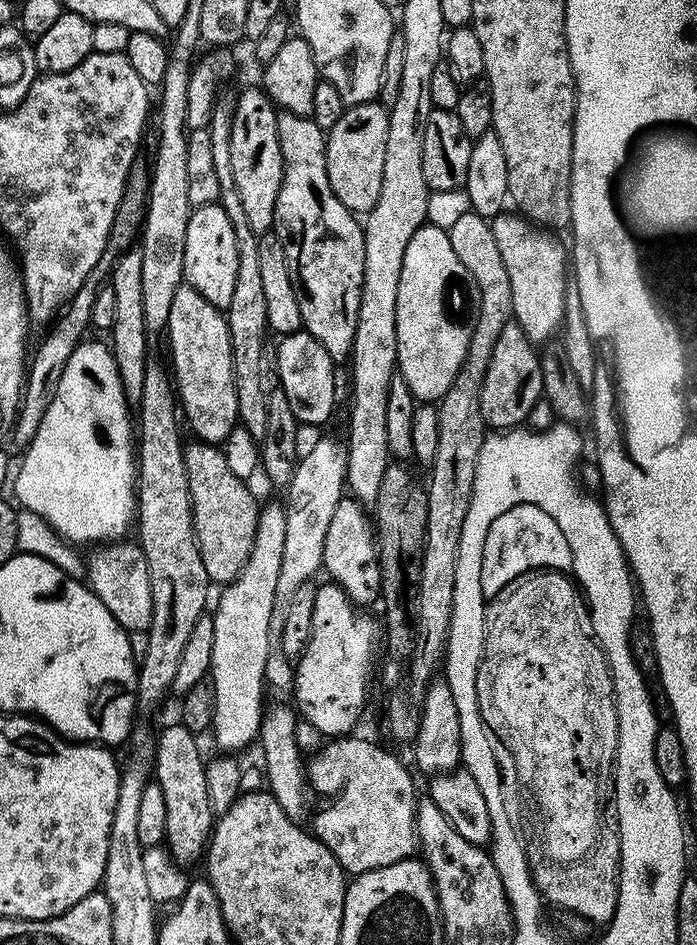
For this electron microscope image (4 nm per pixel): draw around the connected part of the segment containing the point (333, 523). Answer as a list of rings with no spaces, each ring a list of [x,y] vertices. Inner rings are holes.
[[[344,494],[335,507],[334,515],[331,517],[330,526],[327,527],[325,552],[323,560],[323,571],[332,575],[332,580],[345,592],[347,599],[353,605],[377,603],[380,600],[380,557],[376,547],[374,535],[374,524],[366,513],[365,505],[351,495]]]

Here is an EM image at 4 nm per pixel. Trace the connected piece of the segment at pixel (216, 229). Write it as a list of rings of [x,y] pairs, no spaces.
[[[217,202],[193,207],[186,226],[183,283],[198,290],[198,294],[202,294],[202,298],[214,307],[227,310],[230,297],[234,294],[239,261],[234,230],[223,206]]]

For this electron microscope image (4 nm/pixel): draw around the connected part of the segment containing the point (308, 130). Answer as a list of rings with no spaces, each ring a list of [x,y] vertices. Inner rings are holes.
[[[281,111],[276,118],[278,142],[284,159],[284,177],[278,190],[278,202],[274,206],[272,227],[274,236],[284,247],[284,260],[292,290],[298,302],[300,323],[306,331],[330,354],[333,362],[347,361],[352,355],[352,343],[356,333],[359,307],[344,308],[348,295],[359,293],[364,285],[364,229],[361,221],[344,205],[326,174],[325,129],[307,116],[295,116]]]

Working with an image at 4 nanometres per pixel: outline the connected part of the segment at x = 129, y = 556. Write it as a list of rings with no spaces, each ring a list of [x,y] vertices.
[[[108,542],[97,547],[88,560],[87,583],[92,592],[114,614],[114,618],[129,633],[143,633],[152,621],[152,583],[146,566],[146,554],[139,543]]]

